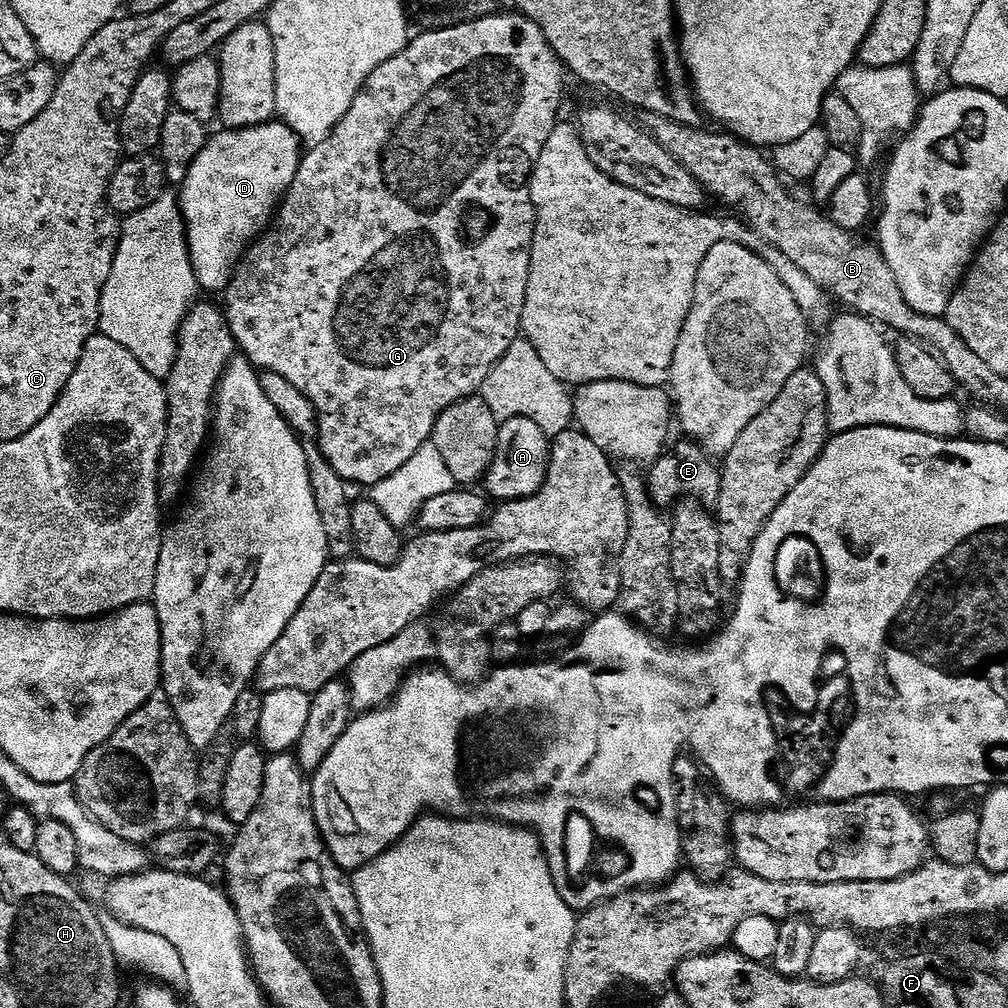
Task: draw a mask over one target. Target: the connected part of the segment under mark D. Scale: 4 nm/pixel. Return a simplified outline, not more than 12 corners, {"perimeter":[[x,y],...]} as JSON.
{"perimeter":[[209,135],[178,188],[203,291],[223,293],[277,215],[302,141]]}

